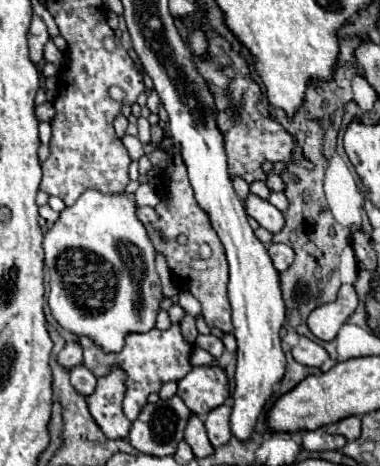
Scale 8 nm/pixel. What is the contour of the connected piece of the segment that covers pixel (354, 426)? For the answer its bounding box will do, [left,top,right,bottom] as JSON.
[327,416,361,442]

